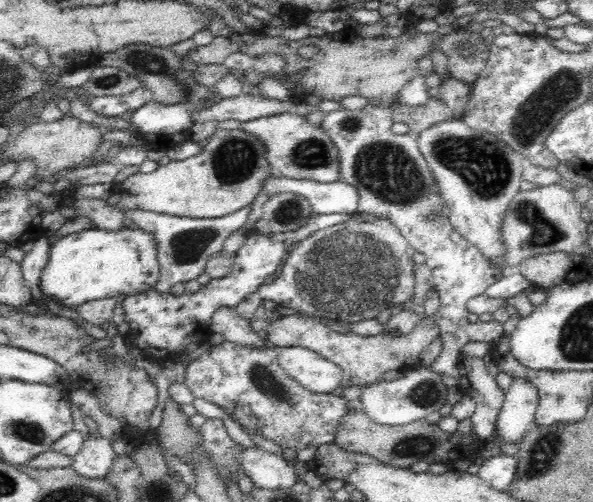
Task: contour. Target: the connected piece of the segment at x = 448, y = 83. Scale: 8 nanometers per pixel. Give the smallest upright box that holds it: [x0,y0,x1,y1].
[427,77,472,119]

